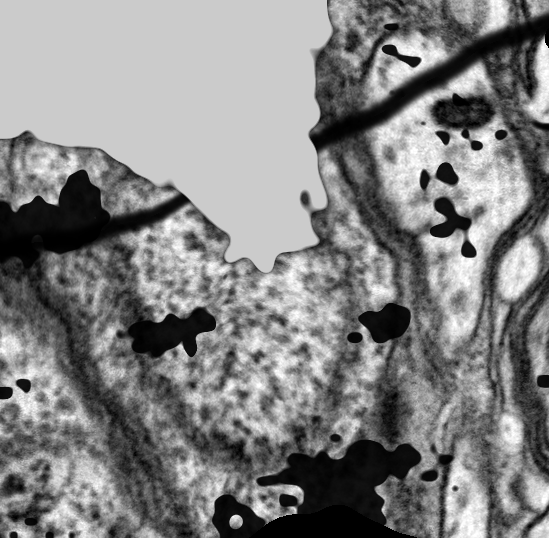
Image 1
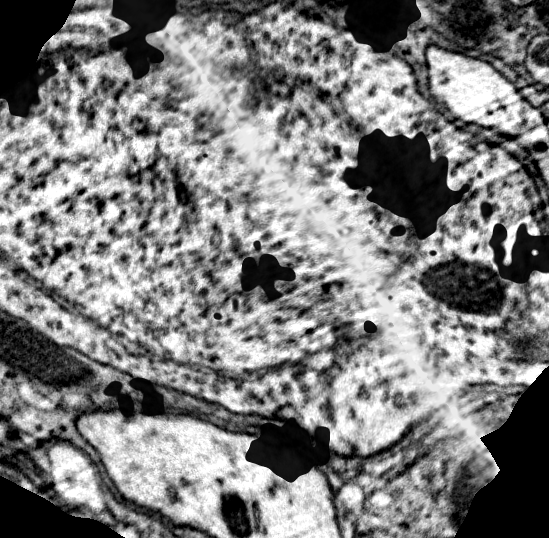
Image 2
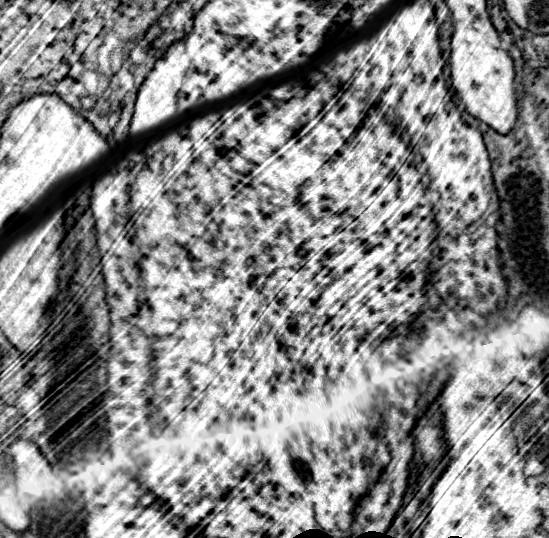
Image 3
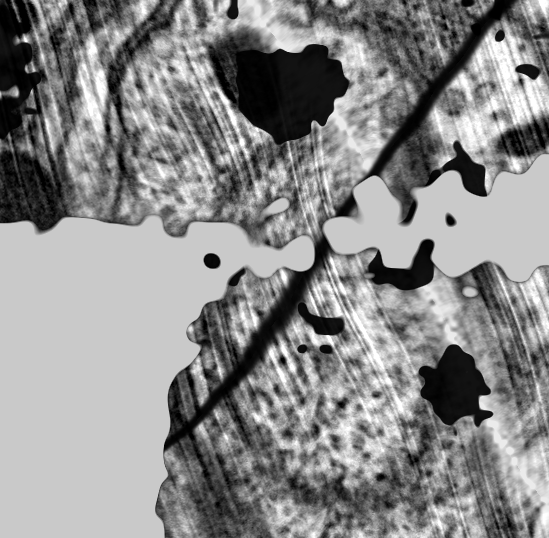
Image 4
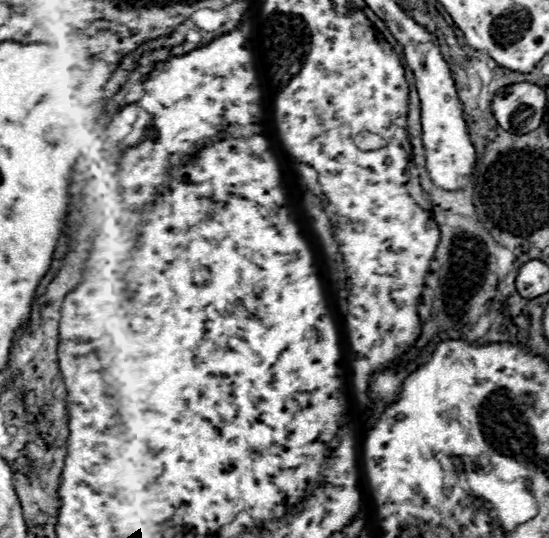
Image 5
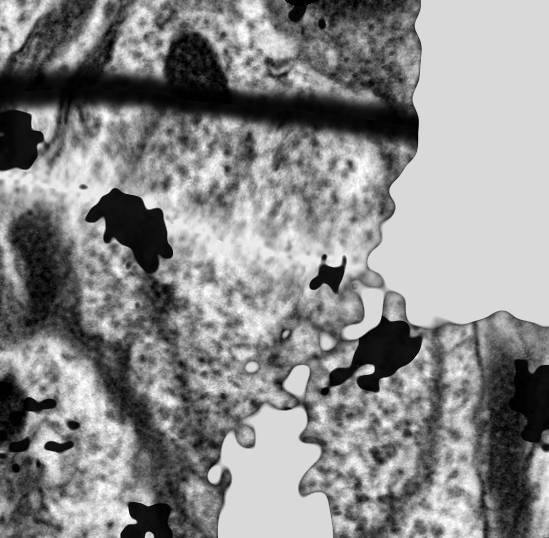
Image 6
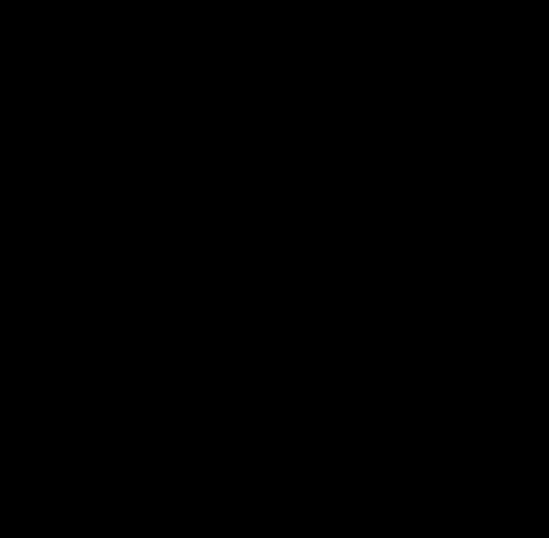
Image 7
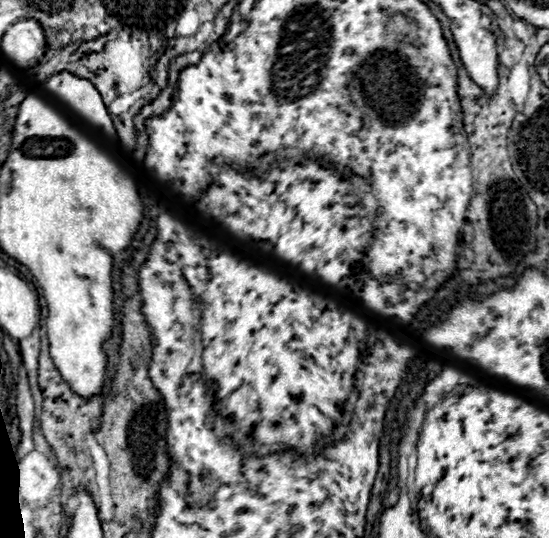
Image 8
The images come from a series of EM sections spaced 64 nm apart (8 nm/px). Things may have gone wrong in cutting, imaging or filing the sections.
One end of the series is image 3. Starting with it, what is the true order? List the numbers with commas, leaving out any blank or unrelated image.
3, 2, 6, 5, 4, 1, 8

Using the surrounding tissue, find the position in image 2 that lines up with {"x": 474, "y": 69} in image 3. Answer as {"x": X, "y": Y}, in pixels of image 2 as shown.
{"x": 470, "y": 94}

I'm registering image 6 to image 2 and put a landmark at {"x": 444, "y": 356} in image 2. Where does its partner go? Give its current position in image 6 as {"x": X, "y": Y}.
{"x": 272, "y": 61}

